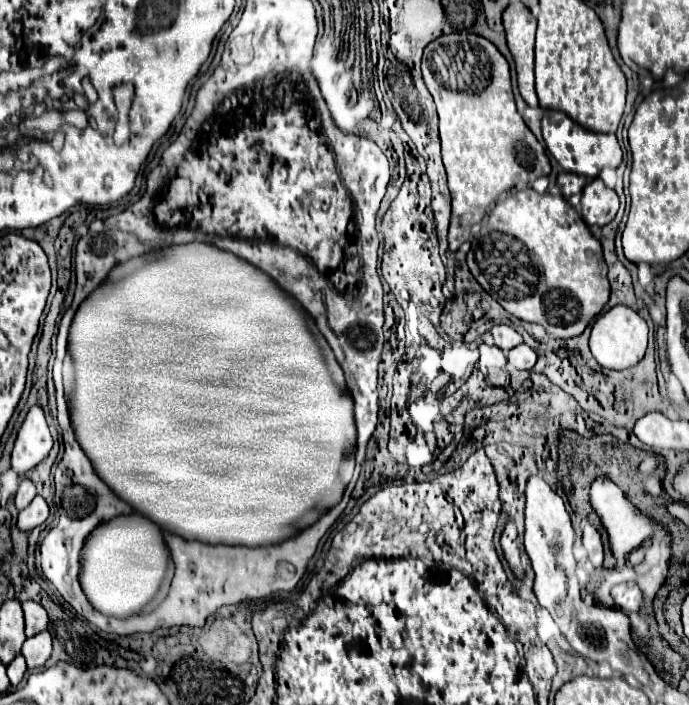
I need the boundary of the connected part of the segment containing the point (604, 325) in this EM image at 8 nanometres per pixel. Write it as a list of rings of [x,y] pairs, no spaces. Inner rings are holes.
[[[614,306],[606,314],[598,316],[590,334],[590,350],[594,358],[604,368],[612,368],[612,370],[624,370],[624,368],[636,366],[644,358],[646,342],[648,342],[646,320],[642,320],[638,312],[634,312],[628,306]],[[636,336],[640,336],[640,342],[636,342],[638,340]]]

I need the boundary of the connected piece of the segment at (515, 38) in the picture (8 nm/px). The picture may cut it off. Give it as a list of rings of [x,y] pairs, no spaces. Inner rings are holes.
[[[512,2],[506,6],[504,28],[508,48],[516,62],[518,72],[518,90],[524,102],[530,108],[538,108],[538,96],[534,90],[534,34],[536,34],[536,18],[522,2]]]

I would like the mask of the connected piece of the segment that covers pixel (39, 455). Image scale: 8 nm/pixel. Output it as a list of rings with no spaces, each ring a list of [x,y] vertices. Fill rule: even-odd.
[[[32,406],[26,420],[22,422],[14,450],[12,450],[12,468],[18,474],[26,474],[38,462],[42,462],[52,448],[52,436],[44,418],[42,406]]]

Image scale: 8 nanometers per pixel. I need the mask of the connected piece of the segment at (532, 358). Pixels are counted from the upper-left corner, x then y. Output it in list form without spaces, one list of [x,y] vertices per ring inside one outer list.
[[[520,344],[508,352],[508,364],[510,368],[516,368],[516,370],[532,370],[536,360],[538,360],[536,352],[526,344]]]

